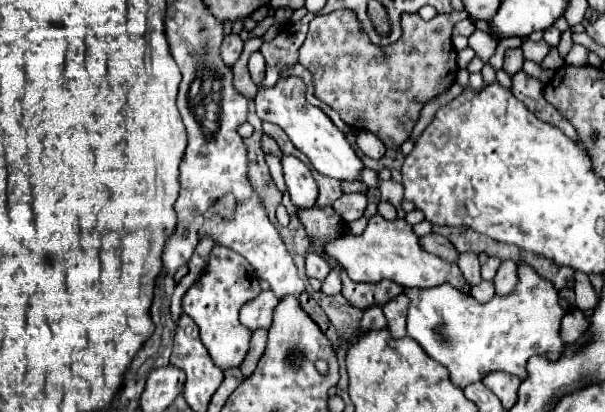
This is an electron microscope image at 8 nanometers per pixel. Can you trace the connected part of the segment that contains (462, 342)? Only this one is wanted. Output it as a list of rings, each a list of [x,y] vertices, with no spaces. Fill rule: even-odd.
[[[518,264],[518,276],[520,284],[516,286],[516,292],[512,292],[512,296],[494,296],[486,304],[478,304],[472,296],[462,294],[450,284],[436,288],[404,288],[410,298],[408,336],[414,338],[432,360],[436,360],[450,372],[452,384],[464,388],[466,384],[482,380],[482,376],[492,370],[504,370],[524,378],[526,362],[530,356],[560,352],[560,348],[564,346],[564,340],[558,336],[560,320],[564,316],[564,310],[558,304],[558,292],[552,288],[552,284],[548,284],[548,280],[540,280],[540,276],[532,272],[532,268],[524,268],[524,264]]]

